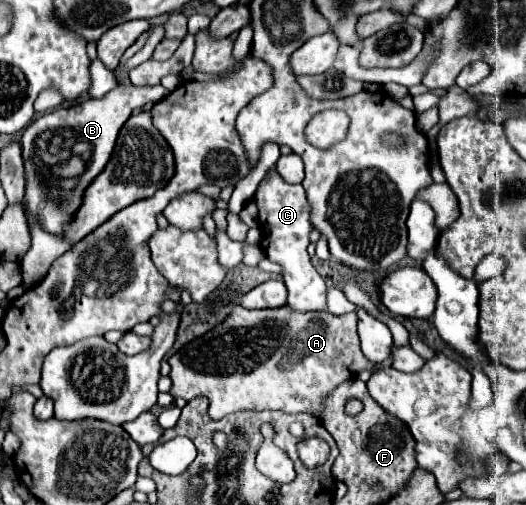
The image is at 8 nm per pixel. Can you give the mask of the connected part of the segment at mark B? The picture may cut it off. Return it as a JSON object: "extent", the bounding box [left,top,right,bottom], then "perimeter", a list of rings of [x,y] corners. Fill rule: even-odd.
{"extent":[21,85,167,233],"perimeter":[[[131,85],[127,89],[125,87],[115,87],[113,91],[109,91],[101,99],[89,99],[85,103],[77,103],[77,105],[71,105],[71,107],[61,107],[61,109],[55,109],[51,113],[45,113],[37,121],[33,121],[21,137],[23,159],[25,159],[25,179],[27,179],[25,197],[23,197],[27,223],[29,223],[29,219],[33,219],[47,233],[63,233],[67,223],[71,223],[71,219],[75,217],[75,211],[81,207],[83,191],[93,183],[95,175],[99,175],[99,171],[103,171],[103,167],[109,163],[115,141],[117,141],[117,135],[119,135],[119,129],[125,125],[125,121],[131,117],[131,113],[135,109],[147,105],[149,101],[151,101],[151,105],[159,103],[159,99],[163,99],[165,93],[167,91],[163,91],[161,85],[155,85],[155,87],[135,87],[135,85]],[[61,151],[75,151],[75,153],[69,153],[69,159],[61,161]],[[71,161],[73,161],[73,165],[77,165],[77,161],[81,161],[81,165],[85,165],[85,173],[77,171],[77,175],[65,177],[63,173],[53,171],[55,165],[69,165]]]}

